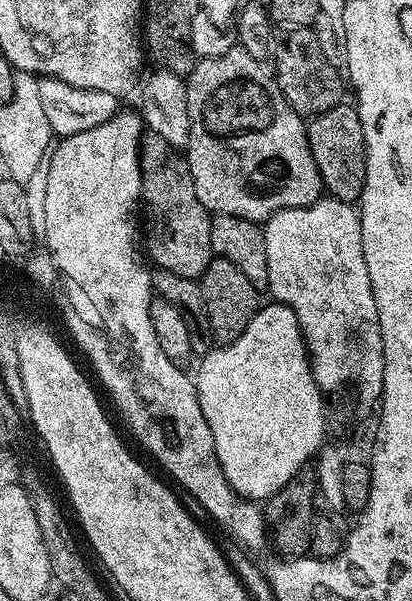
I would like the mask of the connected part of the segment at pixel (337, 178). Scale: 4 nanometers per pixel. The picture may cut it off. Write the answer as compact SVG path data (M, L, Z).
M343 103L309 118L308 147L322 176L323 190L338 201L361 202L366 182L366 144L360 115L353 104Z

